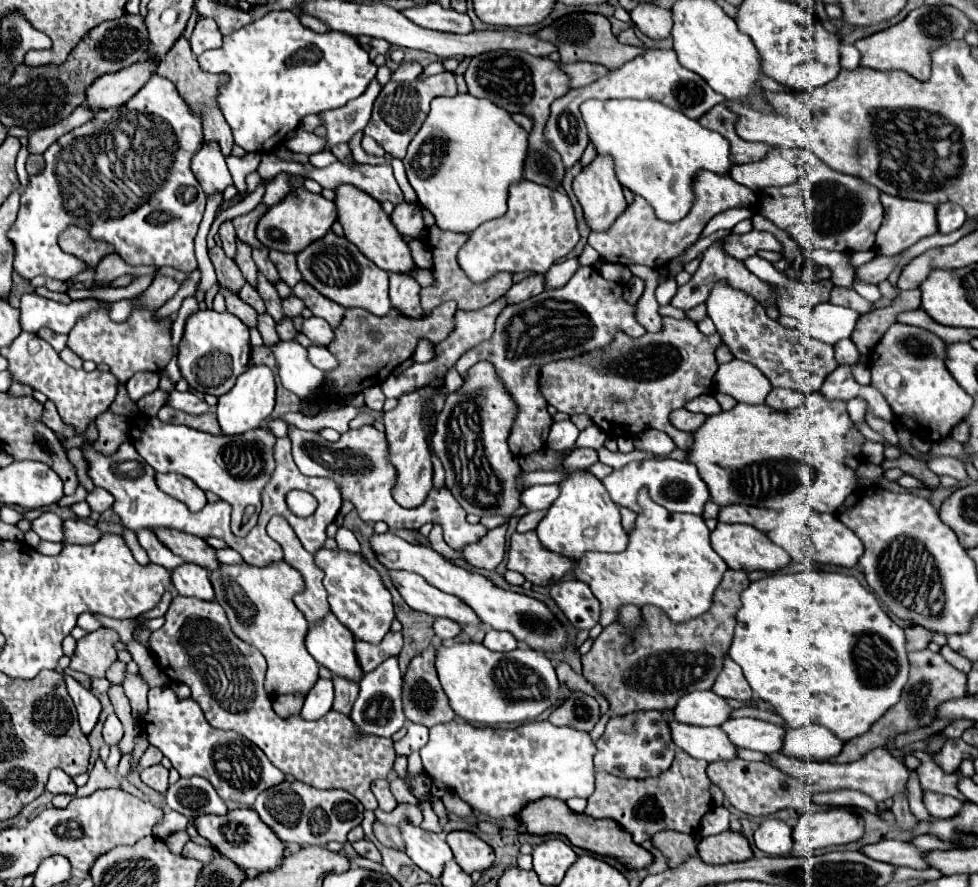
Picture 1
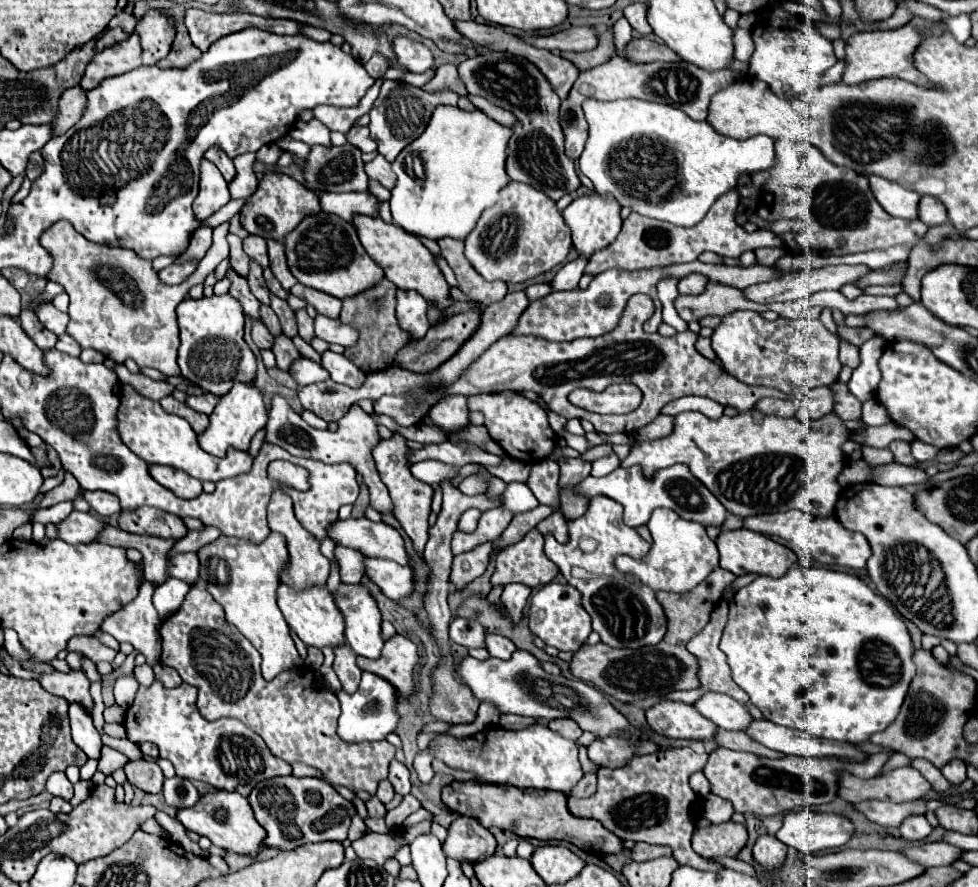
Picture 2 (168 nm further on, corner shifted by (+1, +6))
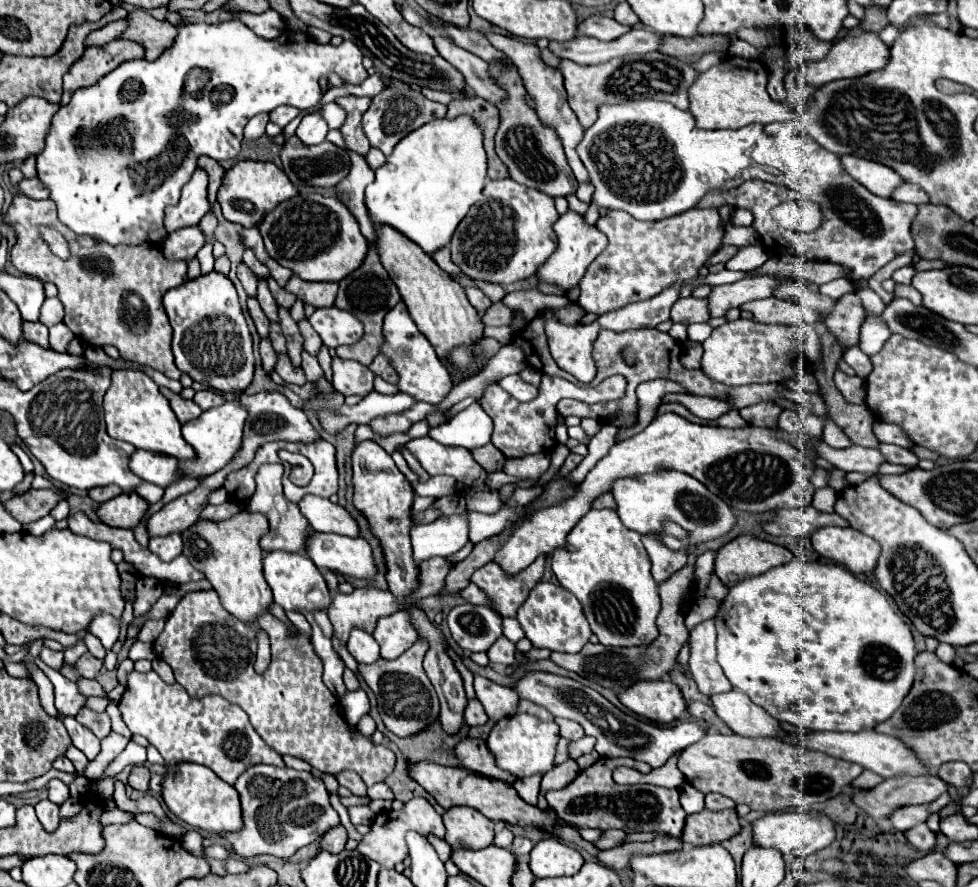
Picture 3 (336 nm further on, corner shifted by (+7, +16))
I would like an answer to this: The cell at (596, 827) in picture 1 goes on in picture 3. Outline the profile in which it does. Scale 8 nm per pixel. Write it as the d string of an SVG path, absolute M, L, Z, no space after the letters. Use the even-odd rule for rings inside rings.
M420 762L420 764L410 764L408 766L410 776L428 792L436 798L436 802L442 808L452 808L452 806L470 806L480 810L486 818L490 820L502 820L506 824L512 826L534 826L534 828L546 828L552 830L554 826L560 826L562 822L558 820L556 812L552 808L540 810L538 806L532 806L528 802L524 802L516 788L508 782L496 780L496 778L488 778L476 772L464 772L464 768L448 768L448 766L438 766L438 764L430 764L430 762Z

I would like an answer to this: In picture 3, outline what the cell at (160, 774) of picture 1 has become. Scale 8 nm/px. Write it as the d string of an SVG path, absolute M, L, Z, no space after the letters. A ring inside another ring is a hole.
M132 766L128 784L130 784L132 788L136 788L136 790L148 792L148 782L150 782L150 770L148 770L146 766Z

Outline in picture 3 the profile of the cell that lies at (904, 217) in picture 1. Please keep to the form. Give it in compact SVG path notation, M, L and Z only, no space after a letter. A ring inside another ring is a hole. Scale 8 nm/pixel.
M842 156L840 160L844 170L850 172L854 180L858 180L876 196L892 198L892 192L904 182L892 168L880 162L872 162L872 160L864 160L856 156Z

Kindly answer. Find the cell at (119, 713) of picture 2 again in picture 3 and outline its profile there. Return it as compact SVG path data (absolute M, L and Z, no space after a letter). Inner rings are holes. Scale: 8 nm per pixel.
M82 708L78 714L76 714L76 720L80 724L84 724L86 728L90 728L98 738L104 738L108 732L110 732L110 716L106 712L98 714L98 712L92 712L88 708Z

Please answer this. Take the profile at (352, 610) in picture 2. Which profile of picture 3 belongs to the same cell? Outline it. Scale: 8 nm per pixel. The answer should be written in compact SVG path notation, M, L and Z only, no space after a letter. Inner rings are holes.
M354 628L350 632L348 652L356 658L356 662L364 662L364 664L372 664L376 662L376 658L380 658L378 642L372 638L372 634L364 632L362 628Z

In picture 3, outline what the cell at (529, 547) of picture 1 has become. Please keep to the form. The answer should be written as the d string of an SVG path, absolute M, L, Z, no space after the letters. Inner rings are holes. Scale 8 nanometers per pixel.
M540 556L522 572L510 576L500 568L500 564L488 562L472 574L472 580L488 594L488 598L492 598L496 610L504 618L506 616L514 618L520 604L528 598L530 588L534 588L534 584L542 578L544 566L546 556Z

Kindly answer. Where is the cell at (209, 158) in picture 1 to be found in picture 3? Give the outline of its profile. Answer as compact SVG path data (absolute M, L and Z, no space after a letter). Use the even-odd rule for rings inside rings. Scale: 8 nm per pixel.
M196 168L190 182L182 188L180 202L172 208L166 208L166 230L174 232L178 228L196 226L200 218L210 210L208 202L208 174L202 168Z

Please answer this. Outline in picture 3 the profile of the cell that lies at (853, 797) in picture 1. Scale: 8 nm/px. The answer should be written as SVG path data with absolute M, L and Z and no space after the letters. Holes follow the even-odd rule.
M944 792L942 796L938 796L934 802L930 804L916 804L916 806L902 806L892 810L892 814L888 816L888 822L892 824L892 828L904 832L920 822L924 822L928 818L928 814L942 810L946 804L950 802L950 794Z

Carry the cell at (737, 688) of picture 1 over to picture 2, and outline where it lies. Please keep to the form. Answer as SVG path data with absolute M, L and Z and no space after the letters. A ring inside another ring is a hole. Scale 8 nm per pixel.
M720 600L710 616L710 622L704 626L704 630L700 634L696 634L688 642L686 648L698 660L698 666L700 666L698 680L704 690L722 692L722 694L732 696L740 704L746 704L748 694L732 680L726 656L718 648L726 622L728 622L728 602Z

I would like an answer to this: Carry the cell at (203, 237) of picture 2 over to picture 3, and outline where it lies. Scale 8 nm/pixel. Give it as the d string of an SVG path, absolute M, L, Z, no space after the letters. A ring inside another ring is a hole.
M204 244L204 248L200 248L200 252L196 254L196 258L200 260L200 268L202 274L208 274L214 270L214 258L212 258L212 244Z

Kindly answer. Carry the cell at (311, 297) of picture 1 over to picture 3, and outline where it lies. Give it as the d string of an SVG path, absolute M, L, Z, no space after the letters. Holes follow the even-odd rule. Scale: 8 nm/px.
M292 274L292 278L288 280L288 284L284 288L288 292L296 294L296 298L300 298L302 302L308 302L316 308L332 306L336 292L338 292L336 282L306 282L296 274Z

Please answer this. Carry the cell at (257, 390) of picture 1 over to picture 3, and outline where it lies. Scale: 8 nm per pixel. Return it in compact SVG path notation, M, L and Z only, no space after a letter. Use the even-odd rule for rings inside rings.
M236 394L232 400L226 400L222 406L204 410L200 418L190 420L182 426L182 436L184 440L194 446L196 450L196 460L192 462L180 462L180 470L182 476L210 476L214 472L218 472L220 468L224 468L240 450L242 446L242 434L244 434L244 422L248 418L248 408L242 406L240 402L240 394Z

